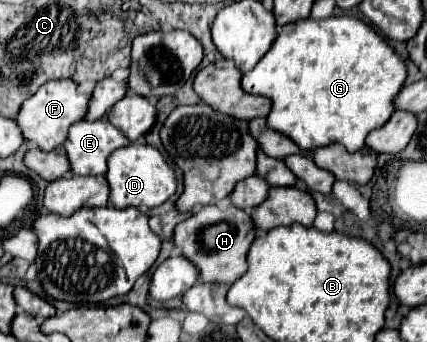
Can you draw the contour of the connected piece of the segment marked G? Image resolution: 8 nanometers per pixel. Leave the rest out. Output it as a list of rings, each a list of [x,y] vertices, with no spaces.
[[[328,17],[322,21],[294,21],[280,27],[270,51],[252,71],[242,75],[240,85],[246,93],[262,95],[272,101],[266,125],[274,131],[280,131],[282,135],[288,135],[300,149],[310,151],[340,143],[346,147],[346,151],[358,151],[364,147],[366,135],[390,119],[394,111],[392,99],[402,89],[404,79],[404,61],[368,23],[356,17]]]

